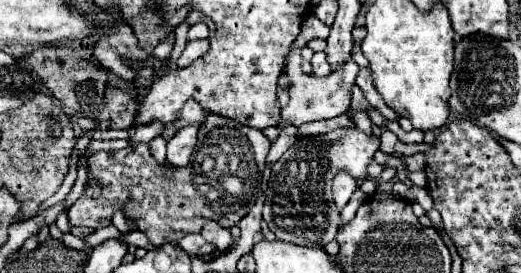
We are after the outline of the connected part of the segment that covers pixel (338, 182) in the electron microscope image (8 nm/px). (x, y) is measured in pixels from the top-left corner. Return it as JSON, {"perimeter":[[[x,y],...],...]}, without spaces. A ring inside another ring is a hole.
{"perimeter":[[[339,173],[333,179],[333,199],[335,199],[335,207],[339,207],[339,211],[347,205],[349,197],[355,193],[357,183],[351,175],[347,173]]]}

